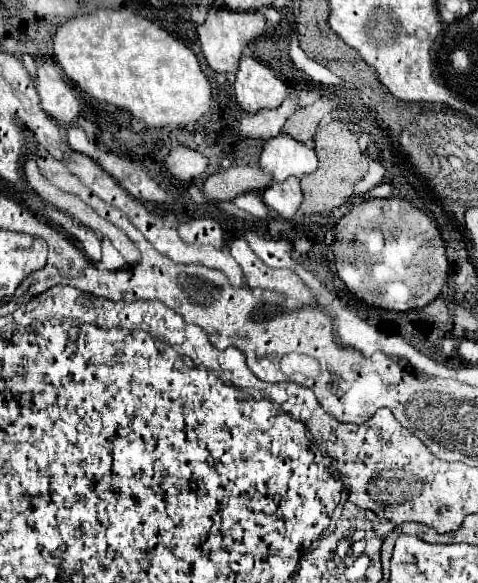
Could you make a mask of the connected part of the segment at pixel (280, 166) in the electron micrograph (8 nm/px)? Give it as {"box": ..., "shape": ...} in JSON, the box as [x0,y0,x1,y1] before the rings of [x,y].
{"box":[260,135,316,183],"shape":[[[276,135],[264,145],[260,155],[260,167],[274,177],[276,183],[288,177],[304,177],[316,171],[316,153],[312,147],[292,139],[290,135]]]}

